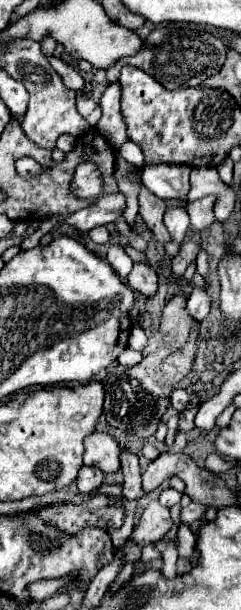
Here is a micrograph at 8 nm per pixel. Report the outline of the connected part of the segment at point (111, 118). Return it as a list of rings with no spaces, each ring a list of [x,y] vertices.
[[[112,83],[102,93],[100,107],[102,107],[102,119],[98,121],[100,133],[104,133],[104,137],[108,137],[108,141],[112,141],[114,147],[120,147],[122,143],[128,141],[128,137],[126,137],[126,123],[120,113],[120,85],[118,83]]]

